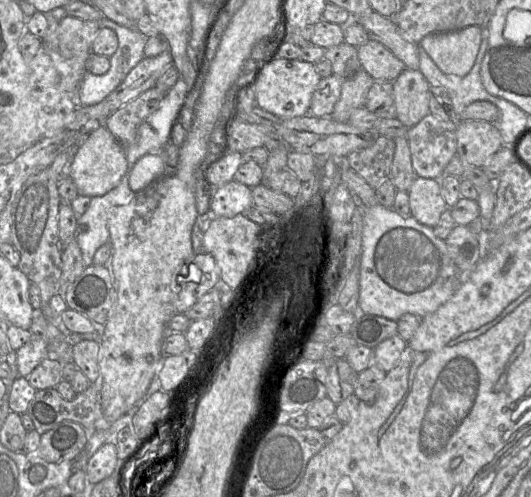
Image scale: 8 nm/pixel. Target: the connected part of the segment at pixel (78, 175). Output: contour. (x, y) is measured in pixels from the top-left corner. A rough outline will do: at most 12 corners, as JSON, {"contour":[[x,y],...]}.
{"contour":[[105,127],[80,143],[69,177],[102,196],[127,171],[125,147]]}

